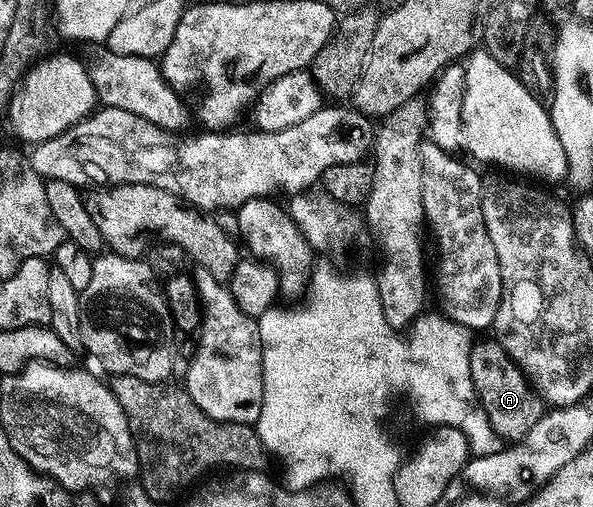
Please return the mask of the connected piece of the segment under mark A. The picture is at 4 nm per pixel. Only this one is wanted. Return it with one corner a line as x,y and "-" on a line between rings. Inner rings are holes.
495,338
483,340
480,344
479,341
472,343
469,366
473,386
496,435
507,442
521,441
529,430
533,430
545,411
545,401
536,392
535,385

